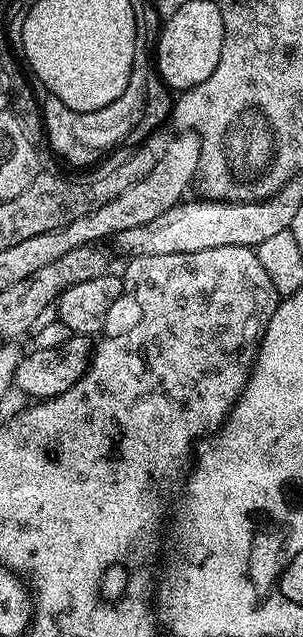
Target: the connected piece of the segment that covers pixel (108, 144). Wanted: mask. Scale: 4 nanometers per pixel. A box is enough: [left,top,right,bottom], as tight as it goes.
[41,38,152,166]

